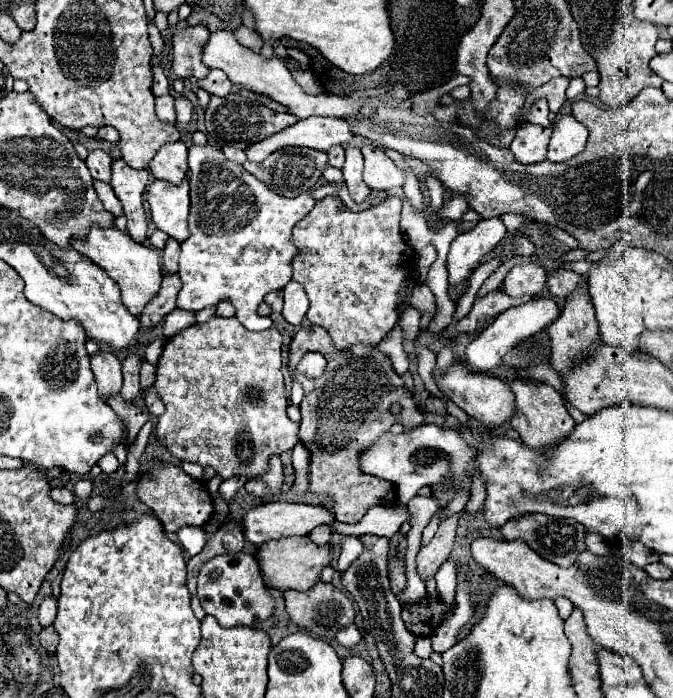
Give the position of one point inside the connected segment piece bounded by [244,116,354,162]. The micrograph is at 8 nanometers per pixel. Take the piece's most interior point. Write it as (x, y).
(319, 133)

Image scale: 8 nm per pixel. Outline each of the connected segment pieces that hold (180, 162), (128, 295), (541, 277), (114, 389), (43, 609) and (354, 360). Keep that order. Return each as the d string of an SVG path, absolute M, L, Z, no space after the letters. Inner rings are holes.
M184 142L164 144L150 162L150 172L156 180L166 180L178 186L188 174L188 148Z
M96 224L90 226L90 232L88 232L88 236L84 240L70 240L70 244L78 252L82 252L90 260L94 260L94 264L98 264L120 286L124 306L134 316L140 316L144 306L154 298L154 294L158 292L160 282L162 282L160 250L144 246L144 244L136 244L130 238L128 232L118 230L116 226L112 226L112 228L98 228Z
M522 262L522 264L514 264L510 268L510 272L506 274L506 278L502 280L502 290L516 298L516 296L536 296L538 292L544 290L546 286L546 270L536 264L536 262Z
M100 348L90 358L90 368L96 376L98 390L104 398L120 392L123 384L122 364L120 364L120 358L114 352L110 352L108 348Z
M48 596L42 604L40 604L40 610L38 610L38 622L40 626L50 626L56 618L56 600L52 596Z
M306 326L300 328L292 340L288 368L294 370L308 352L320 352L326 358L326 370L320 378L308 378L300 372L294 374L304 388L304 400L300 404L300 442L310 452L310 490L332 498L332 512L338 522L356 524L368 508L396 502L394 484L360 472L358 456L362 448L382 432L388 432L392 424L398 422L414 428L424 422L424 416L416 408L402 378L394 372L388 354L378 346L354 344L354 348L336 348L324 328ZM392 404L400 406L398 414L390 412Z

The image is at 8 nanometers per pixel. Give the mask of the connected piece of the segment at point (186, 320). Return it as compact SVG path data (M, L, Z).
M172 310L166 318L164 318L164 336L170 338L174 336L176 332L188 328L196 324L196 318L194 318L194 312L186 312L186 310Z

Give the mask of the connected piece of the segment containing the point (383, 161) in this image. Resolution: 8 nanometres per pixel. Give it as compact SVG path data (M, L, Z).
M366 144L362 148L364 156L364 182L372 190L390 190L402 188L404 172L374 144Z

